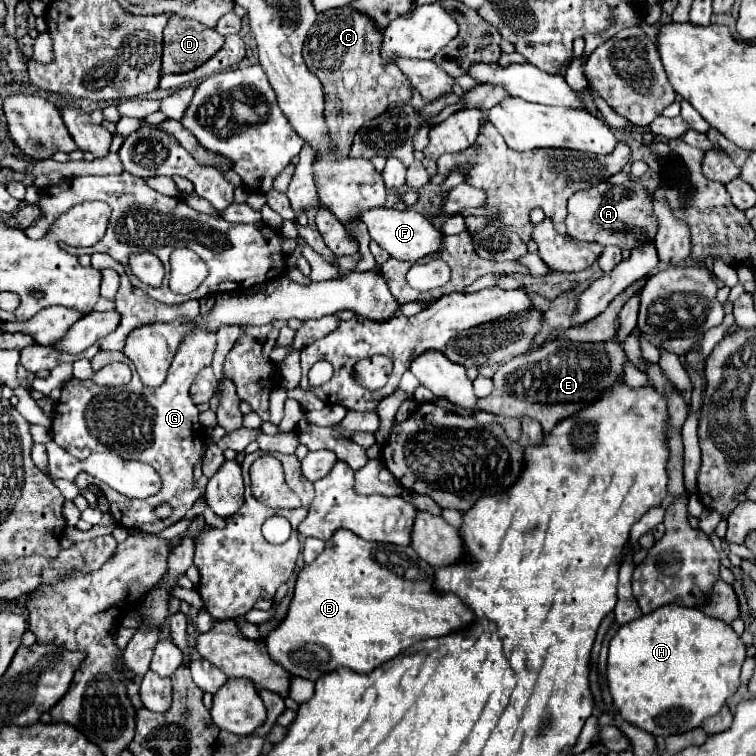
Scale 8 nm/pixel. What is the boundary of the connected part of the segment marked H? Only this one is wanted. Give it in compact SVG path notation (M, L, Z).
M665 605L649 615L643 615L627 625L621 625L609 643L607 657L607 683L613 705L619 717L651 735L677 735L695 729L703 719L715 715L721 705L739 687L739 673L745 661L745 645L735 635L731 625L711 619L699 609Z

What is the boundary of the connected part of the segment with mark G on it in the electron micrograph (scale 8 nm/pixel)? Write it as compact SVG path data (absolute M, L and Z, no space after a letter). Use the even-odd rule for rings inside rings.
M203 327L191 329L187 337L181 341L177 355L171 363L167 381L157 389L147 389L139 381L139 375L131 366L122 351L101 350L93 359L91 367L101 369L111 361L128 364L132 371L132 378L123 387L99 387L91 381L71 379L61 393L59 405L53 417L53 441L59 443L67 453L77 459L87 459L91 453L109 451L117 453L119 457L131 457L141 463L151 465L163 479L163 487L157 495L147 499L119 499L119 493L107 489L101 481L93 479L89 473L79 473L75 477L75 485L85 489L87 485L97 485L101 493L107 497L111 505L113 519L125 529L141 529L159 533L165 527L177 523L191 505L203 495L207 479L195 481L193 467L201 457L203 443L205 443L205 429L199 425L199 409L189 397L189 387L195 381L197 373L211 365L213 351L217 345L217 333L205 331ZM167 503L171 507L171 515L167 519L157 519L153 513L157 505Z

